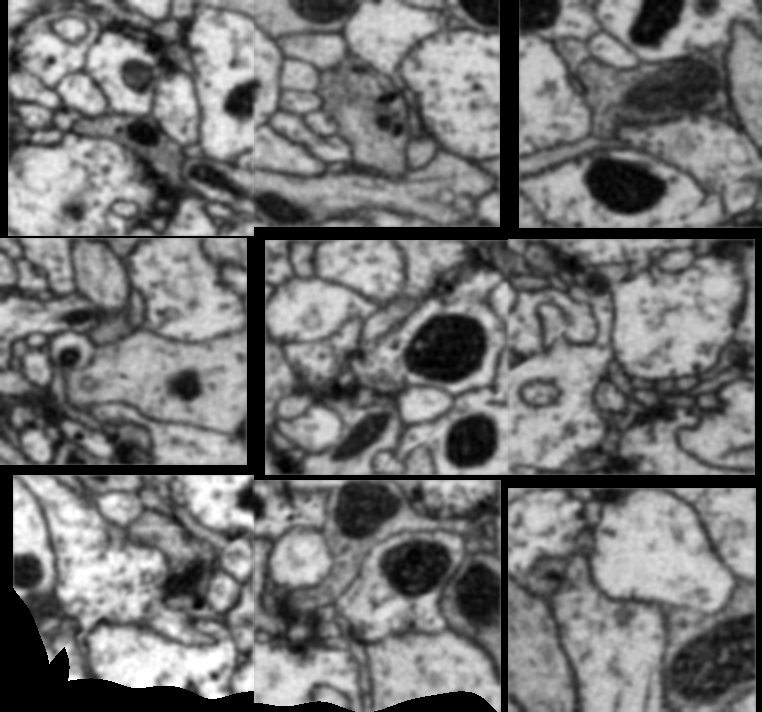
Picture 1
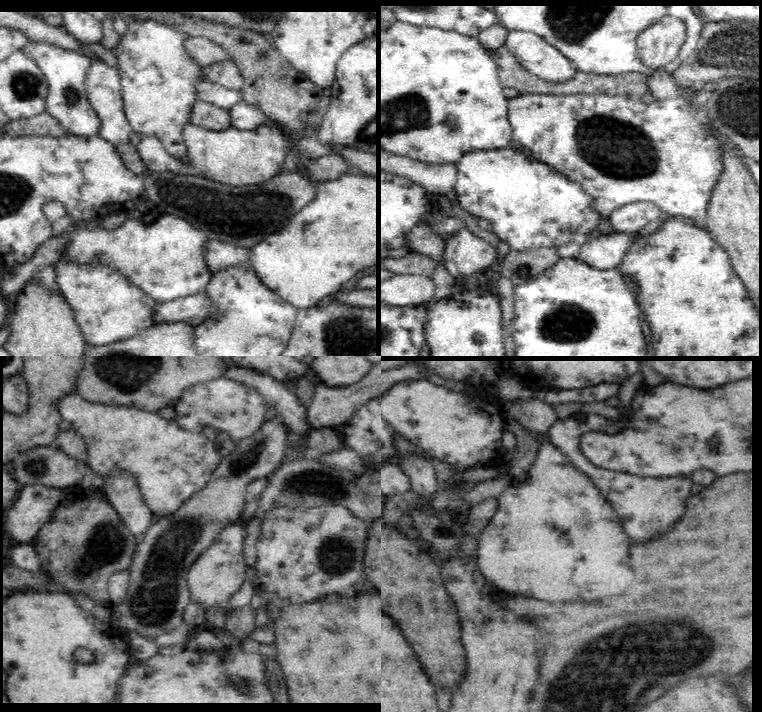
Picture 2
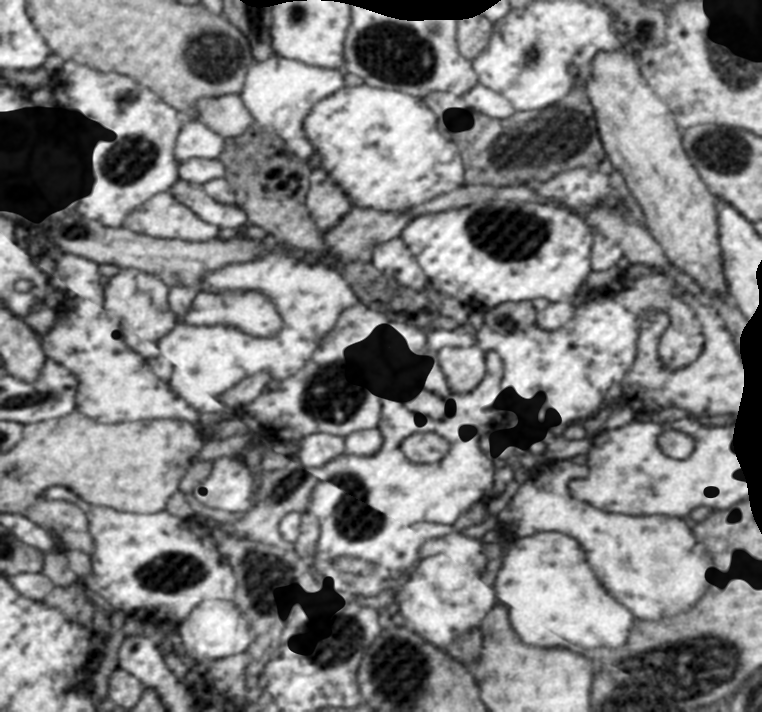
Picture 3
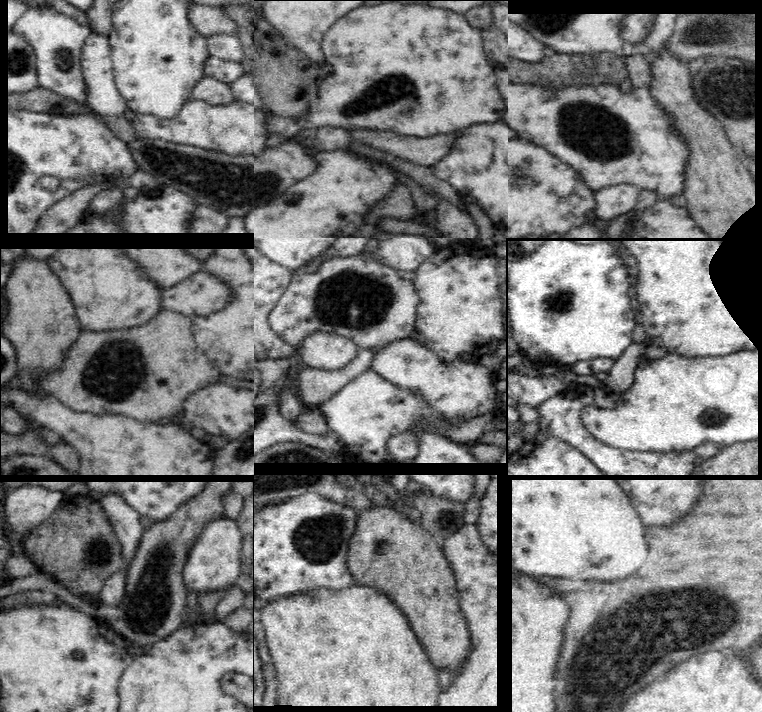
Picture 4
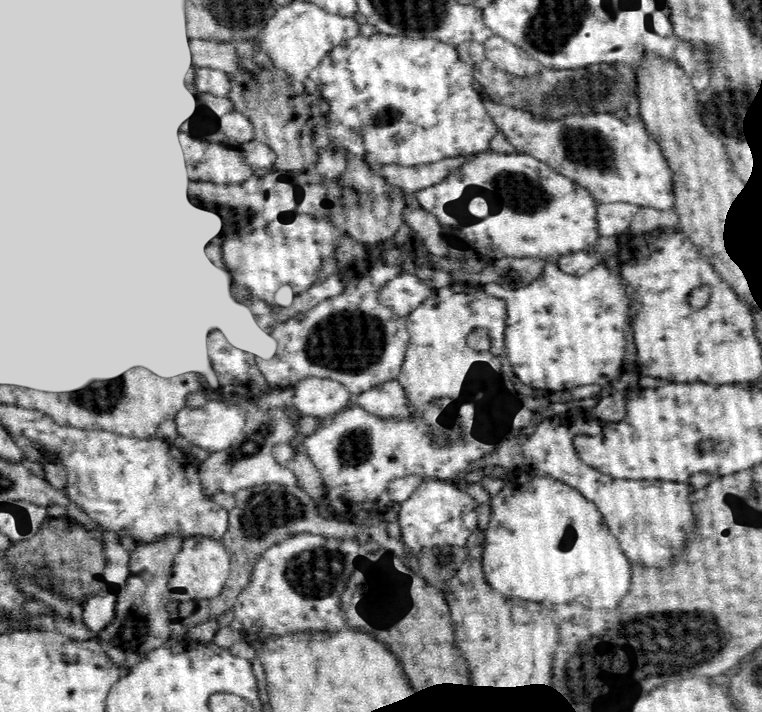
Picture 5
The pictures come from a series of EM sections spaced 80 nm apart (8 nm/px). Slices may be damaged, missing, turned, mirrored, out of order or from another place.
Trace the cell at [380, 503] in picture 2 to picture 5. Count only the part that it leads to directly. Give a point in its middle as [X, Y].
[264, 516]

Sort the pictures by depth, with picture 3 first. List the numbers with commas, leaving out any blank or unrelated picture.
3, 1, 5, 4, 2

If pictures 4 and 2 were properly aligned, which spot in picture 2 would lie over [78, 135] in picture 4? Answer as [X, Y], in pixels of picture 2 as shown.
[80, 162]

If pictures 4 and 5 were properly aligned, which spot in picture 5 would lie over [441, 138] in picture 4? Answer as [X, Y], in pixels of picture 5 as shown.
[430, 167]

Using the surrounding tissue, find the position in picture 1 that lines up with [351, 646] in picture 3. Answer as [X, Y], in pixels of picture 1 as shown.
[436, 577]

